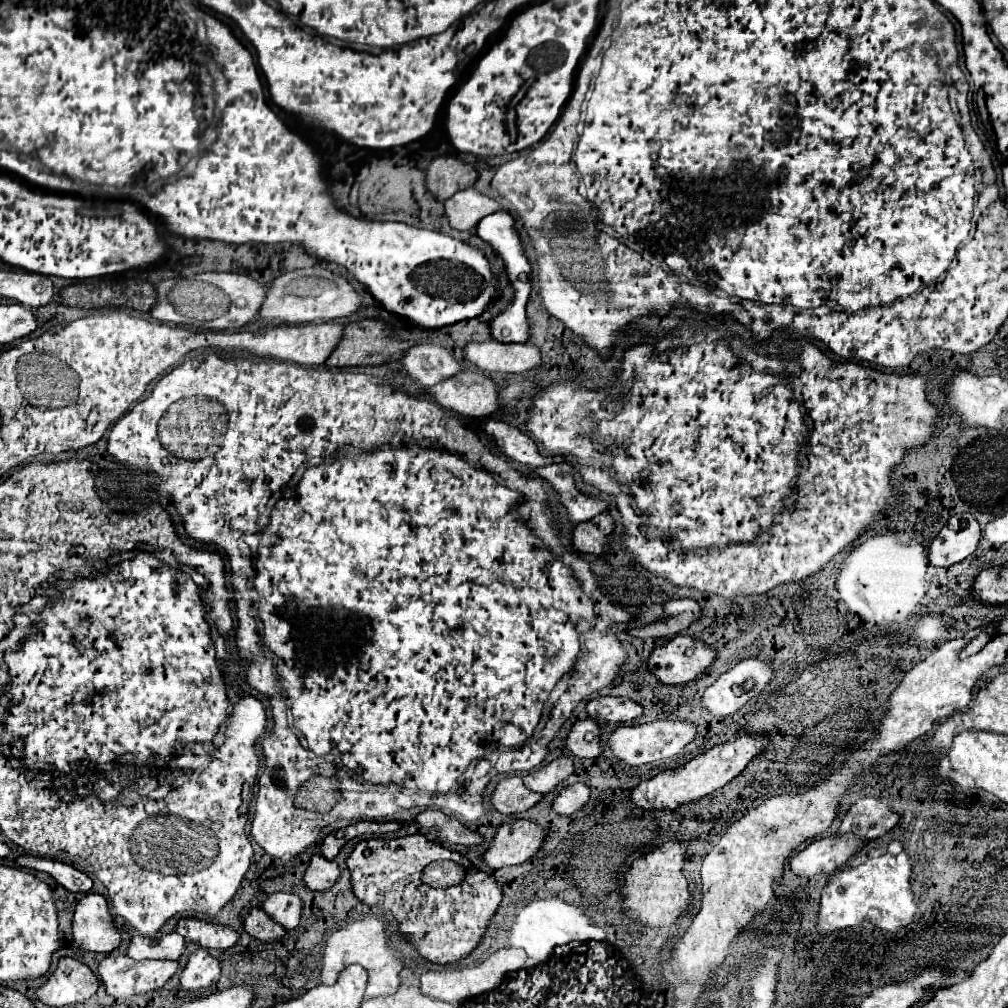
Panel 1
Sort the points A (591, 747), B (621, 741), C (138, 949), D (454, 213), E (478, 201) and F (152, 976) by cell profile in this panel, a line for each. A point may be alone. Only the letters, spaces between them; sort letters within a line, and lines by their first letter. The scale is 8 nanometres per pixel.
A
B
C
D E
F

